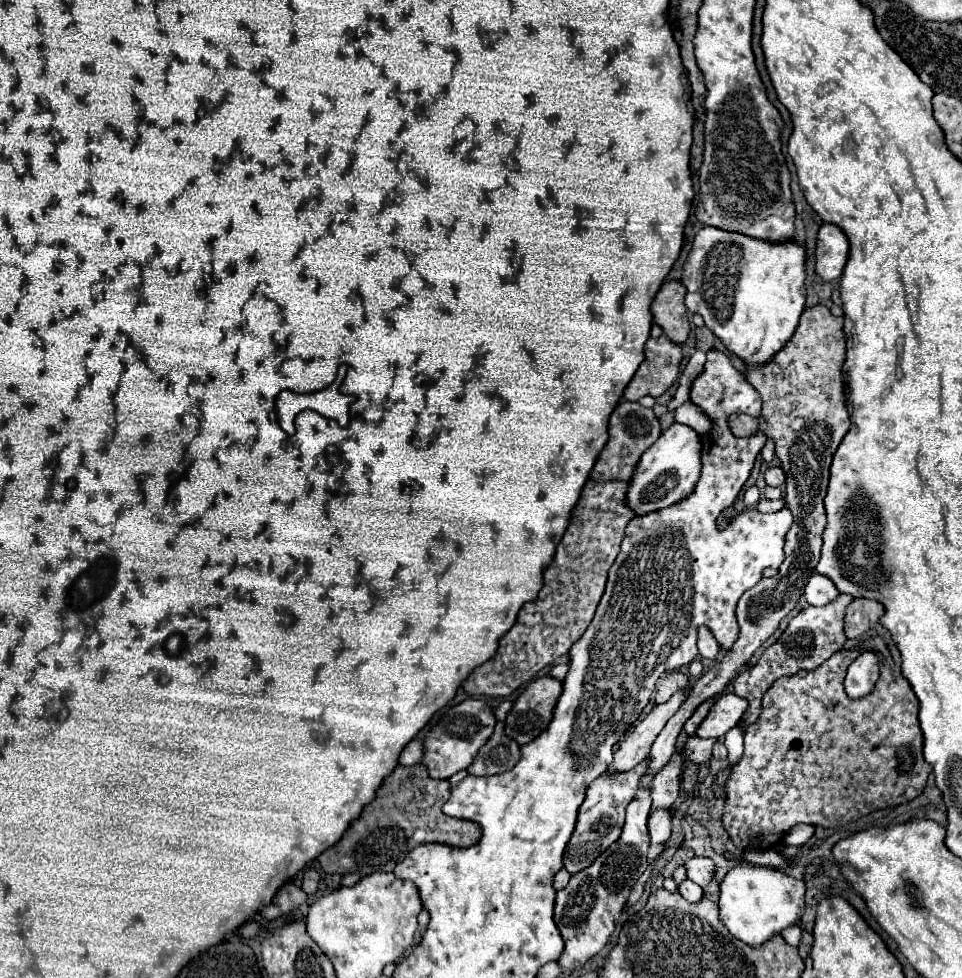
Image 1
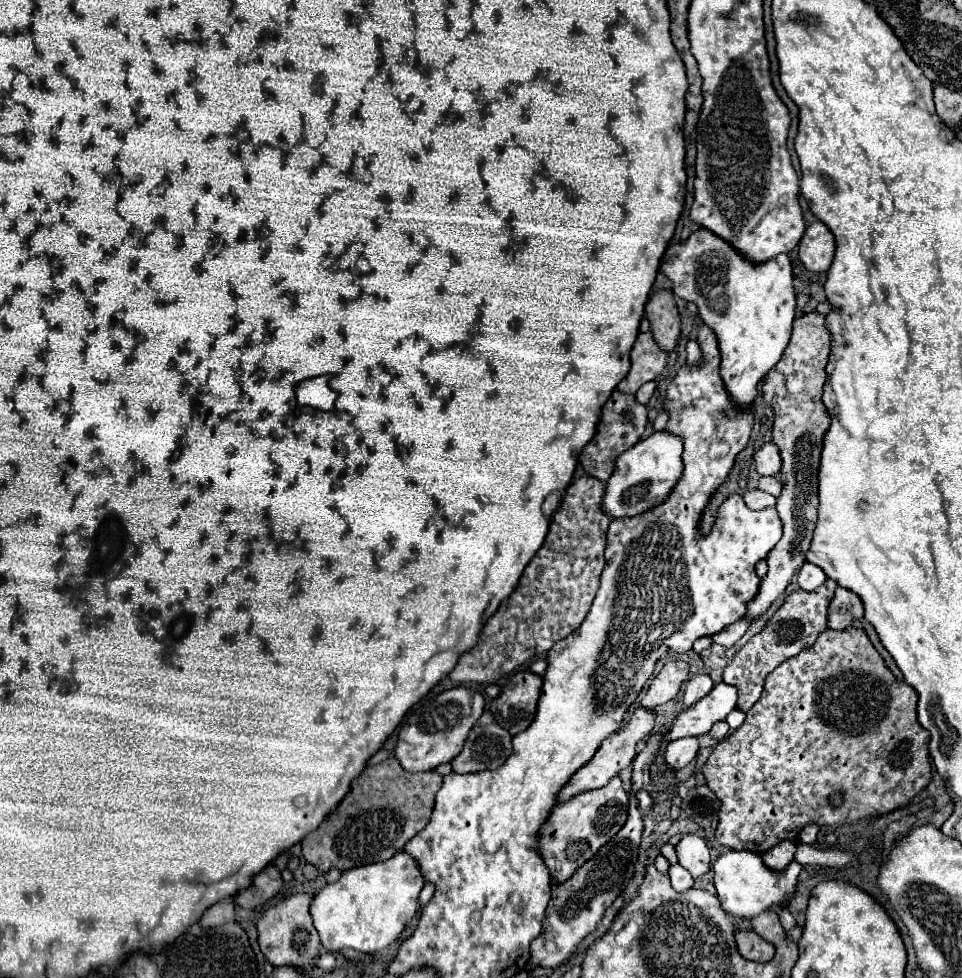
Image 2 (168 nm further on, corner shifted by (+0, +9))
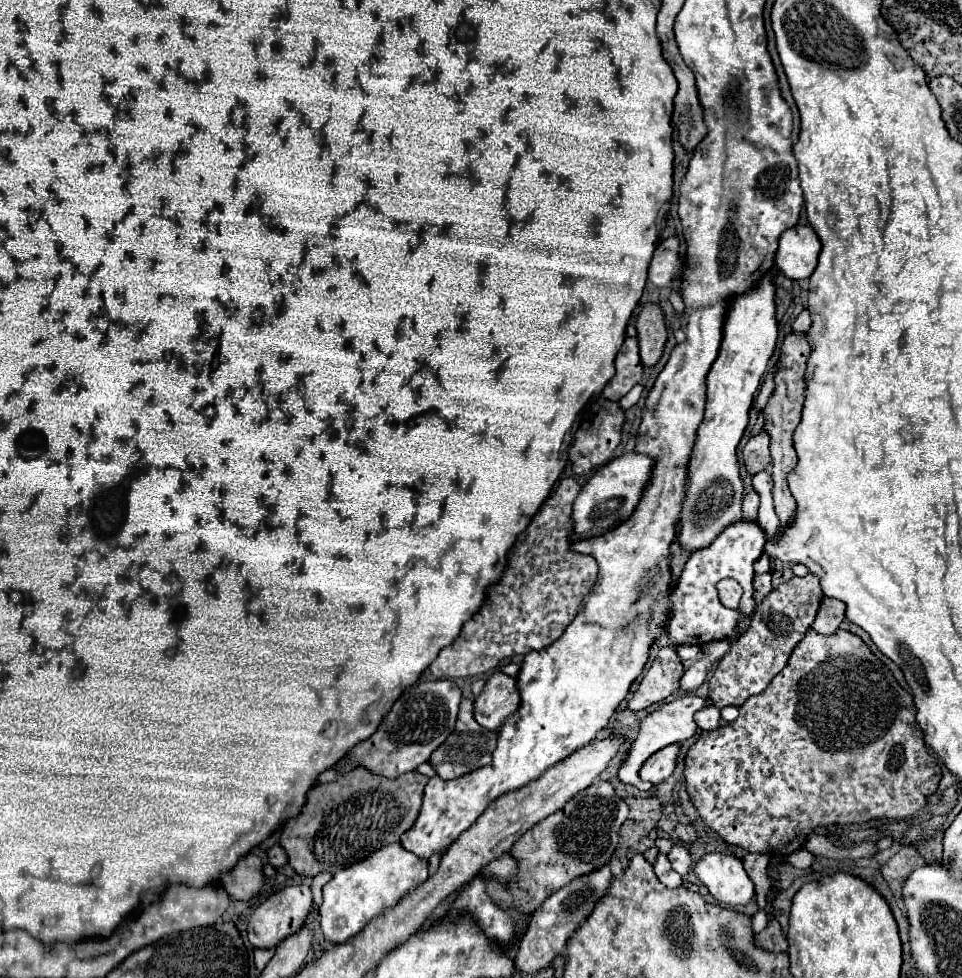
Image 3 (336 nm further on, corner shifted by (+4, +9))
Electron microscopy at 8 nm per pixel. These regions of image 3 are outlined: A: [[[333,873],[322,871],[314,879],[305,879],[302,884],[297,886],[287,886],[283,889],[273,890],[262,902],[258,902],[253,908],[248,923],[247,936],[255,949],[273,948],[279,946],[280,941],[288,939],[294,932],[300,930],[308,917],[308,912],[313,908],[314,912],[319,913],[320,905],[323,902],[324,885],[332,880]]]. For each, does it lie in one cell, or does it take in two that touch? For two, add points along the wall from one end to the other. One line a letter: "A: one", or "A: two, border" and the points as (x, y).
A: two, border (310, 880), (312, 894), (313, 907)

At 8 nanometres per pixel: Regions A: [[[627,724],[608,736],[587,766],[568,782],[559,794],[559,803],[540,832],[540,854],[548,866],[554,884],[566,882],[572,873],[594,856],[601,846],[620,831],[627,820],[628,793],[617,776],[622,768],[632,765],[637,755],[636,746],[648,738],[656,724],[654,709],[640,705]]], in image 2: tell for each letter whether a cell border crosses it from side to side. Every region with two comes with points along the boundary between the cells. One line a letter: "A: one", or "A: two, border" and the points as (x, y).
A: two, border (616, 776), (613, 776), (603, 786), (580, 791), (559, 803)

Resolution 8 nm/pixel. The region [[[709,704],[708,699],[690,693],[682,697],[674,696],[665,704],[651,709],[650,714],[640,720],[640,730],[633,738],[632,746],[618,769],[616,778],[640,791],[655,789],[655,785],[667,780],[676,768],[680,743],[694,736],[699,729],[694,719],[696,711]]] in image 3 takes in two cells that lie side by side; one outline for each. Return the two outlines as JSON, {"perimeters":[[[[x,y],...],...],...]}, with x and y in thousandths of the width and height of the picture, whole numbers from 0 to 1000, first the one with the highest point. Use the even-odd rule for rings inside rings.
{"perimeters":[[[[713,710],[713,712],[701,712],[693,716],[691,720],[684,722],[681,725],[677,725],[676,730],[665,736],[665,743],[662,748],[662,753],[657,757],[657,763],[653,767],[653,772],[649,775],[644,786],[641,788],[641,797],[649,802],[660,804],[665,809],[675,809],[681,807],[681,803],[677,800],[668,799],[664,796],[662,789],[665,788],[667,781],[690,764],[694,764],[695,761],[709,760],[711,757],[715,757],[718,753],[723,751],[726,742],[721,735],[721,731],[725,726],[728,726],[737,721],[736,715],[722,712],[721,710]]],[[[707,760],[695,761],[694,764],[678,771],[662,789],[664,796],[668,799],[677,800],[679,803],[690,800],[699,792],[703,785],[707,770]]]]}

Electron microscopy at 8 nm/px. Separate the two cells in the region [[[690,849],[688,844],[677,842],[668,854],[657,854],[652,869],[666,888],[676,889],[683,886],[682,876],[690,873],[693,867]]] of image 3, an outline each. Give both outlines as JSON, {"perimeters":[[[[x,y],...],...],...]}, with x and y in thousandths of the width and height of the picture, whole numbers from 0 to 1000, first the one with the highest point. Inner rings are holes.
{"perimeters":[[[[704,861],[693,873],[695,883],[705,894],[714,895],[719,890],[720,880],[717,868],[715,863]]],[[[684,872],[678,883],[678,889],[686,903],[690,904],[692,908],[703,909],[710,906],[710,895],[699,889],[693,873]]]]}

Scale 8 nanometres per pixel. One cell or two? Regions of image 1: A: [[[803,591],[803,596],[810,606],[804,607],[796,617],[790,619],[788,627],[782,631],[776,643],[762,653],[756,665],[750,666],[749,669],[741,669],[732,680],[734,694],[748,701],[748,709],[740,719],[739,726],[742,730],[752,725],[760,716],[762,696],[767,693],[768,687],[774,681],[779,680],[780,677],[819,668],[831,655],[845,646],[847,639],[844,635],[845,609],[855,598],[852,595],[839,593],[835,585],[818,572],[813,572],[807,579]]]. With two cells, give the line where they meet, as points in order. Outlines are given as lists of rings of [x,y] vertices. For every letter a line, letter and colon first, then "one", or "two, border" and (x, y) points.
A: two, border (839, 593), (825, 604), (810, 606)

